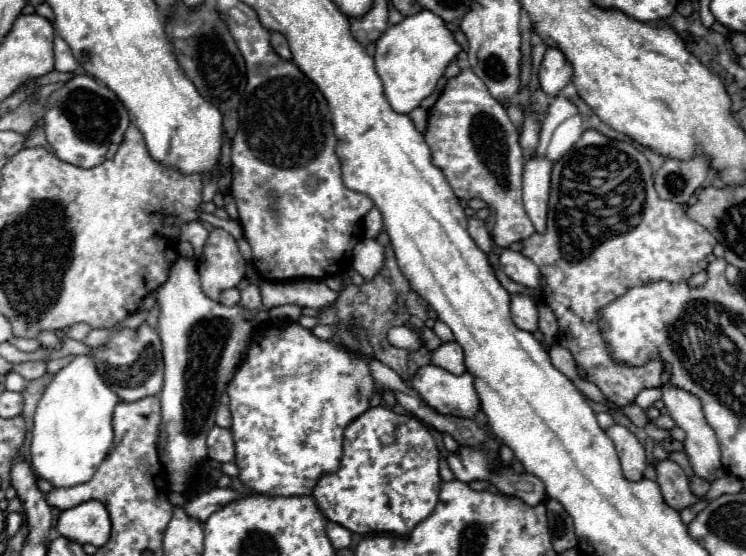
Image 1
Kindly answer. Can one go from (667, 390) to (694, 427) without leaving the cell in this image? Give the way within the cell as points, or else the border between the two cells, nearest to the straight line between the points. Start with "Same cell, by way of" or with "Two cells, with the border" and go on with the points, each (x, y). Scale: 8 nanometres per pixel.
Same cell, by way of (687, 422)

